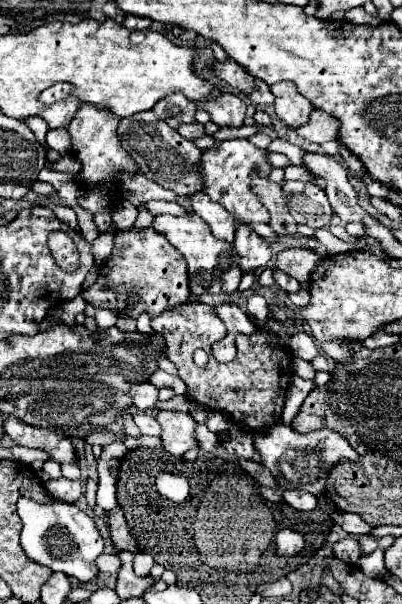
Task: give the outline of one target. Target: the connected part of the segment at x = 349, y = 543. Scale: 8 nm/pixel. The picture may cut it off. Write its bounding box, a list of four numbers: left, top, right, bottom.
[332,537,360,563]

